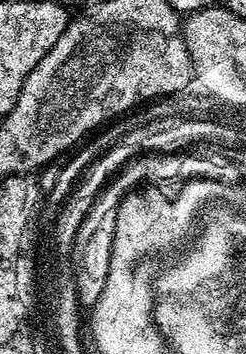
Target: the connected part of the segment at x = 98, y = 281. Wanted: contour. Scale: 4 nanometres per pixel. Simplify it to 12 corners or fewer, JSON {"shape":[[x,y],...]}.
{"shape":[[187,151],[131,157],[75,233],[69,257],[80,308],[105,289],[123,198],[144,177],[197,169]]}

